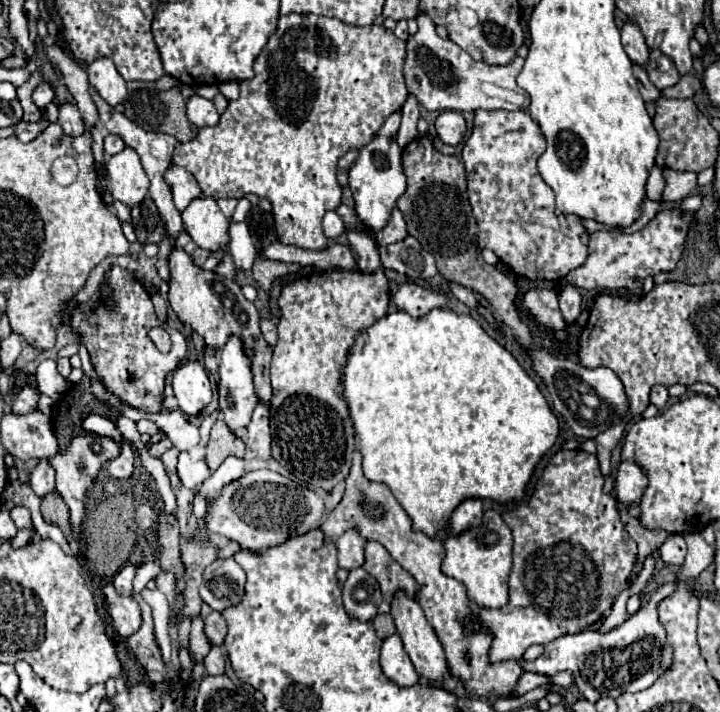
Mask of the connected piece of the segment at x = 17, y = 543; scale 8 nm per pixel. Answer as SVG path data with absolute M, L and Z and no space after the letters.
M23 528L23 530L19 530L19 532L17 532L17 536L13 538L13 546L15 546L15 548L25 546L27 542L31 542L31 538L33 538L35 534L37 534L37 532L35 532L35 528L27 528L27 530Z

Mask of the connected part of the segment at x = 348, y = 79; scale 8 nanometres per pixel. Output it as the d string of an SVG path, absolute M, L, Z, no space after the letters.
M289 14L289 16L281 16L275 34L269 38L269 42L265 44L261 54L255 58L255 66L253 66L255 68L255 76L249 78L249 80L243 80L239 84L241 96L237 100L229 102L229 106L221 114L221 120L219 120L217 126L201 128L199 134L191 142L177 144L175 152L173 152L173 162L183 166L187 172L191 172L195 176L195 180L199 182L203 194L211 196L215 200L219 200L219 198L243 198L243 194L255 194L259 198L267 198L273 204L275 232L277 232L277 238L279 238L281 244L293 244L293 246L299 246L299 248L321 250L323 246L327 246L327 238L325 238L325 234L321 230L323 214L327 210L335 210L341 204L341 186L339 186L339 182L335 178L339 156L343 156L349 148L357 148L359 150L361 146L371 142L371 138L383 126L387 116L397 112L407 100L407 88L405 88L403 74L401 74L403 54L405 54L405 42L395 38L391 30L385 30L383 26L377 26L377 24L361 28L361 26L347 26L347 24L343 24L343 22L335 20L335 18L317 16L317 14Z

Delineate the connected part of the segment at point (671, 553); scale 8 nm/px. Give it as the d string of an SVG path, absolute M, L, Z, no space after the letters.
M675 534L675 536L669 536L663 546L659 548L659 558L665 562L665 564L683 564L685 560L685 554L687 554L687 542L681 534Z

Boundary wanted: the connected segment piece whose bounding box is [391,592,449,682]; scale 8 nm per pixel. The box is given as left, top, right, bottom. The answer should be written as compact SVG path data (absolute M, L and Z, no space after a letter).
M403 592L395 594L391 600L391 614L395 618L395 626L397 626L397 634L403 640L403 646L417 670L417 674L429 682L441 682L443 678L449 676L449 666L447 666L447 658L445 658L445 650L435 634L435 630L429 626L429 622L425 620L425 614L421 610L421 606L407 598Z

